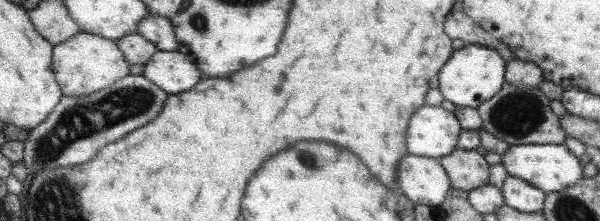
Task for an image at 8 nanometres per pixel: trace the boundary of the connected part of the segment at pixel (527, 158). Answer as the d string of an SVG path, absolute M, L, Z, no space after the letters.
M516 144L509 145L500 155L501 166L506 174L513 178L524 179L534 187L540 188L545 194L559 192L576 184L582 177L578 159L561 144Z

